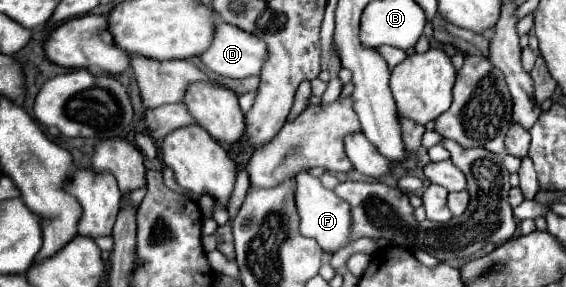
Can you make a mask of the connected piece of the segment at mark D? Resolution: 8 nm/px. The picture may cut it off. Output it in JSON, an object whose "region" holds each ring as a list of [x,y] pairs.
{"region":[[[216,20],[210,48],[198,54],[200,62],[212,72],[228,78],[246,78],[260,74],[266,60],[266,46],[248,32]]]}

